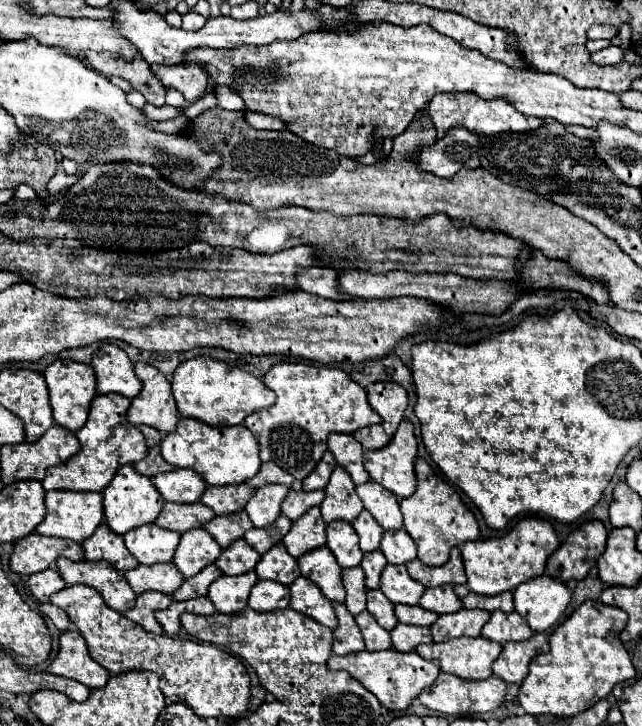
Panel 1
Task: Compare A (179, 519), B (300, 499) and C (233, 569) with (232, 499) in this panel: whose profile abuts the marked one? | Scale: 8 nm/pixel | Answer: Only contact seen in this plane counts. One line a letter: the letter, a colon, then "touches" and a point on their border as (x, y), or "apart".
A: touches (208, 507)
B: apart
C: apart

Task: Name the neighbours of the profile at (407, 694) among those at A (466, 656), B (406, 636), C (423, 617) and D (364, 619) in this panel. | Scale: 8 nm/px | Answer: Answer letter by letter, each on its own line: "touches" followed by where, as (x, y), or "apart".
A: touches (428, 659)
B: touches (402, 651)
C: apart
D: touches (378, 650)

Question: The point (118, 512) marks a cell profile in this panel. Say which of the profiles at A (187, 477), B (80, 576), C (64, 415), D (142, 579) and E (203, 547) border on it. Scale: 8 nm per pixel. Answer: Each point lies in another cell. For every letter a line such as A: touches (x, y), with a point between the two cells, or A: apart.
A: touches (158, 490)
B: apart
C: apart
D: apart
E: apart

